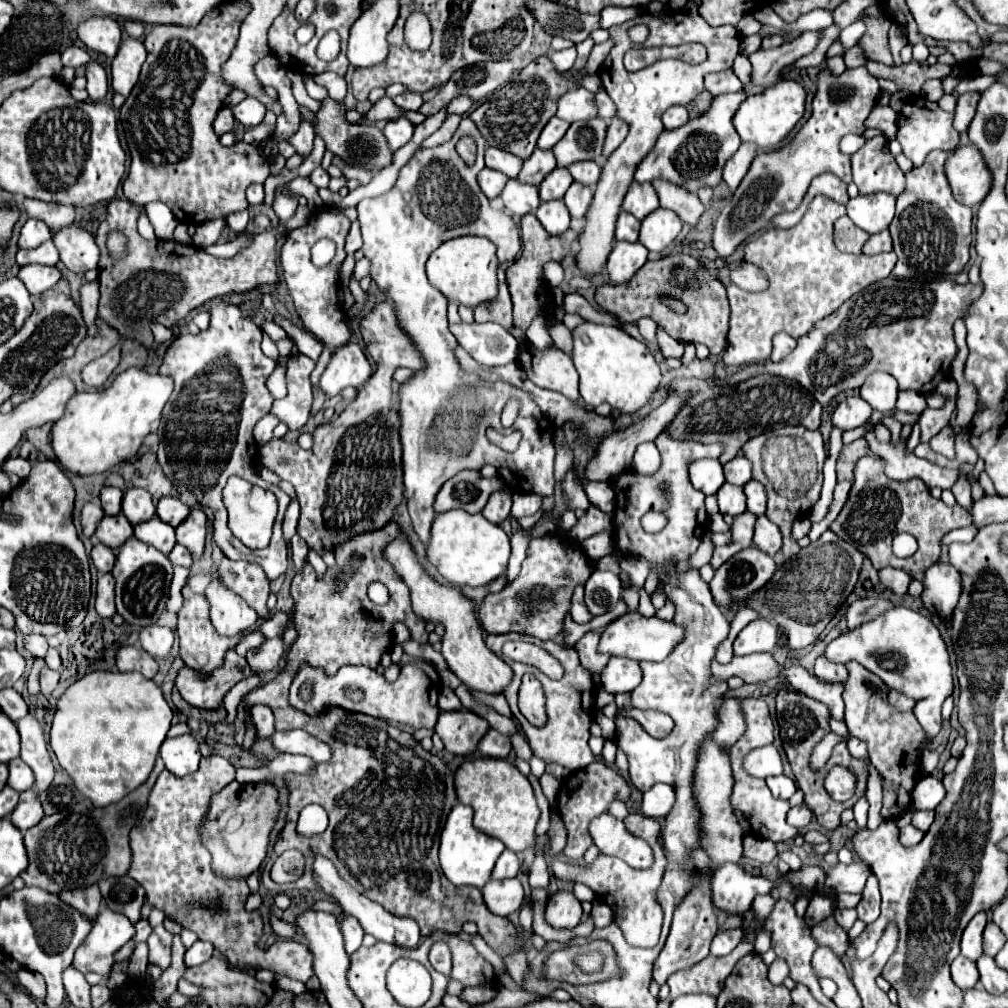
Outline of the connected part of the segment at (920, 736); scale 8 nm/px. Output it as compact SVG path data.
M848 662L848 680L844 684L844 704L846 704L846 726L852 736L868 744L868 756L872 766L880 772L884 788L882 818L896 820L910 808L912 790L922 774L920 758L924 748L932 744L926 730L918 724L914 712L900 712L888 702L888 686L872 672L868 672L858 662Z

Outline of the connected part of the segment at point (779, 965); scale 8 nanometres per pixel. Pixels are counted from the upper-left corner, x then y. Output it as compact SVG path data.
M776 960L776 962L768 968L768 980L770 980L772 984L776 984L776 986L784 984L784 980L788 978L788 974L790 974L790 968L786 966L784 960Z

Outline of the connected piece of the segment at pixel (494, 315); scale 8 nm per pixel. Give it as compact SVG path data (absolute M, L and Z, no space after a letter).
M500 282L498 296L494 300L482 302L474 308L474 318L476 322L496 322L506 330L512 328L512 302L508 286L504 282Z

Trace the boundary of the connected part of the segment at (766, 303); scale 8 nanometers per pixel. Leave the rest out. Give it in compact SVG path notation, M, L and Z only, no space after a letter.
M816 196L804 218L788 230L768 230L762 236L746 242L744 260L760 266L768 276L768 288L764 292L746 292L734 284L726 284L730 300L730 332L728 348L722 356L726 366L764 364L772 354L772 338L778 332L786 332L792 338L800 338L814 328L814 322L832 314L852 294L866 286L888 278L894 264L894 252L882 252L874 256L844 254L832 242L832 224L846 214L842 204L826 196Z

